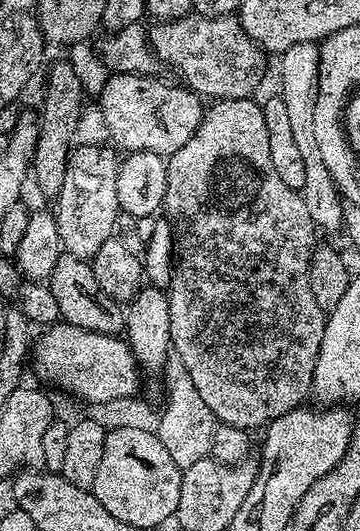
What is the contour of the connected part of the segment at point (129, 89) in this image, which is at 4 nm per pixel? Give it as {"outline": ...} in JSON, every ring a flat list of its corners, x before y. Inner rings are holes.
{"outline":[[113,73,108,78,101,91,101,115,113,134,112,142,122,152,150,151,168,157,195,137,207,112,201,108,203,99,197,92,184,85,172,87,161,77]]}

